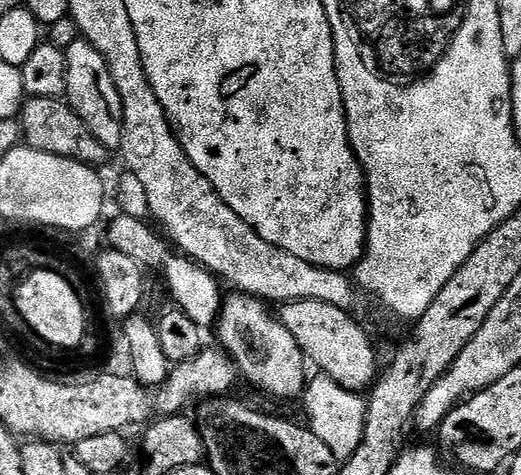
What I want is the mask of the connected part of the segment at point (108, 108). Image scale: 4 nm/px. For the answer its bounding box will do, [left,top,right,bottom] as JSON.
[65,38,124,148]

